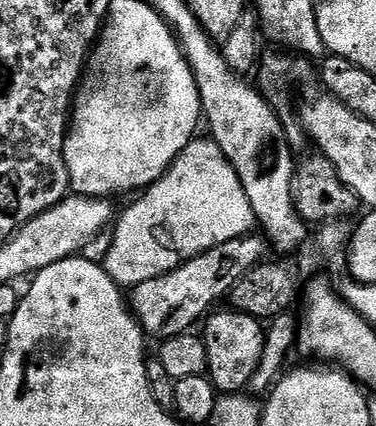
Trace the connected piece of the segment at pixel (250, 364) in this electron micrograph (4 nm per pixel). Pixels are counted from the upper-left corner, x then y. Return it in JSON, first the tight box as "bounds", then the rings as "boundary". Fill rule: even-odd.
{"bounds":[204,308,267,394],"boundary":[[[218,308],[205,319],[204,341],[208,352],[208,377],[215,390],[222,394],[237,394],[249,387],[252,376],[260,368],[266,347],[267,327],[263,319],[253,318],[243,310]]]}

